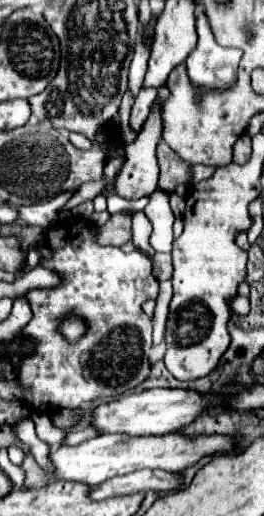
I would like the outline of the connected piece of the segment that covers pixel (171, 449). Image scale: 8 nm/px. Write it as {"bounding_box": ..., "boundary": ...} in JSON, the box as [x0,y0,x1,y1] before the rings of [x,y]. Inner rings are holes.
{"bounding_box":[50,433,234,485],"boundary":[[[178,433],[160,435],[160,437],[132,437],[132,441],[116,441],[116,437],[92,437],[74,447],[62,445],[58,449],[50,449],[50,461],[54,463],[54,477],[66,481],[78,481],[84,485],[100,485],[108,477],[126,475],[138,469],[162,469],[162,471],[182,471],[194,465],[204,455],[230,451],[234,445],[232,437],[226,435],[200,435],[200,437],[184,437]]]}

